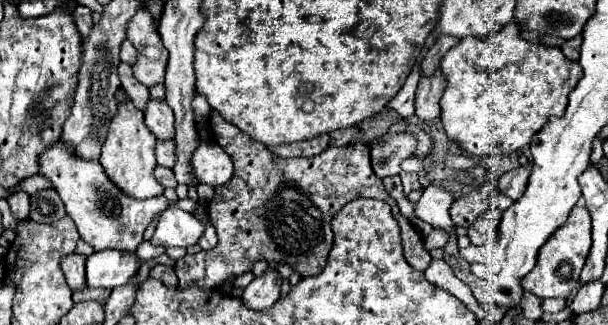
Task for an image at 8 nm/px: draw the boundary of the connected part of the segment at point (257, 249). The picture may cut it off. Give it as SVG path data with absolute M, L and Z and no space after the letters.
M215 110L211 112L211 128L217 144L231 156L235 174L231 182L215 188L215 198L209 202L209 216L217 224L219 244L213 250L183 256L175 264L179 288L191 284L199 288L219 288L225 280L237 278L253 268L257 260L289 264L301 278L319 274L325 268L333 248L331 220L355 198L377 198L389 202L395 220L401 226L405 260L419 272L431 264L431 256L423 246L423 238L411 222L399 212L397 202L385 192L381 178L375 176L369 162L367 146L329 146L313 158L283 160L271 154L261 142L251 140L235 124L225 122Z

